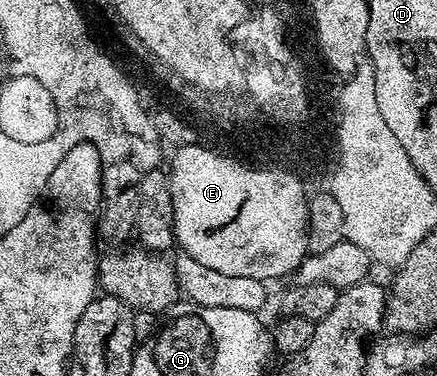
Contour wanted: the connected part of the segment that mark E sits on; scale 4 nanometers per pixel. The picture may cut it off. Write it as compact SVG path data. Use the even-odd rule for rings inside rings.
M185 147L179 148L175 157L175 175L170 179L171 199L173 200L173 225L175 225L175 240L178 249L182 253L209 268L213 272L225 272L225 276L249 276L250 278L283 278L294 275L298 270L303 259L307 257L309 251L307 248L307 208L309 205L308 195L303 195L303 186L300 175L298 174L275 174L269 171L263 171L261 174L251 174L251 170L240 168L240 166L231 166L231 162L223 162L223 158L211 158L204 150L186 150Z

